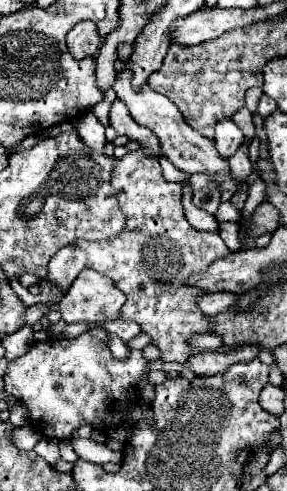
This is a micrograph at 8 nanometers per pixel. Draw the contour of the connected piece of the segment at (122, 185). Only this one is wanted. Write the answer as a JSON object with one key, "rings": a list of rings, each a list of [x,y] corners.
{"rings":[[[144,151],[126,153],[116,161],[112,187],[126,213],[124,231],[108,243],[76,241],[72,247],[64,247],[64,251],[48,263],[48,281],[68,289],[82,269],[104,273],[126,295],[120,319],[136,321],[144,333],[152,335],[162,351],[162,361],[184,363],[194,351],[190,337],[210,333],[216,325],[216,321],[196,305],[198,297],[208,295],[210,291],[186,285],[184,279],[192,273],[204,273],[216,259],[228,257],[230,249],[218,233],[198,231],[188,223],[182,209],[180,185],[162,177],[156,157],[150,157]]]}

